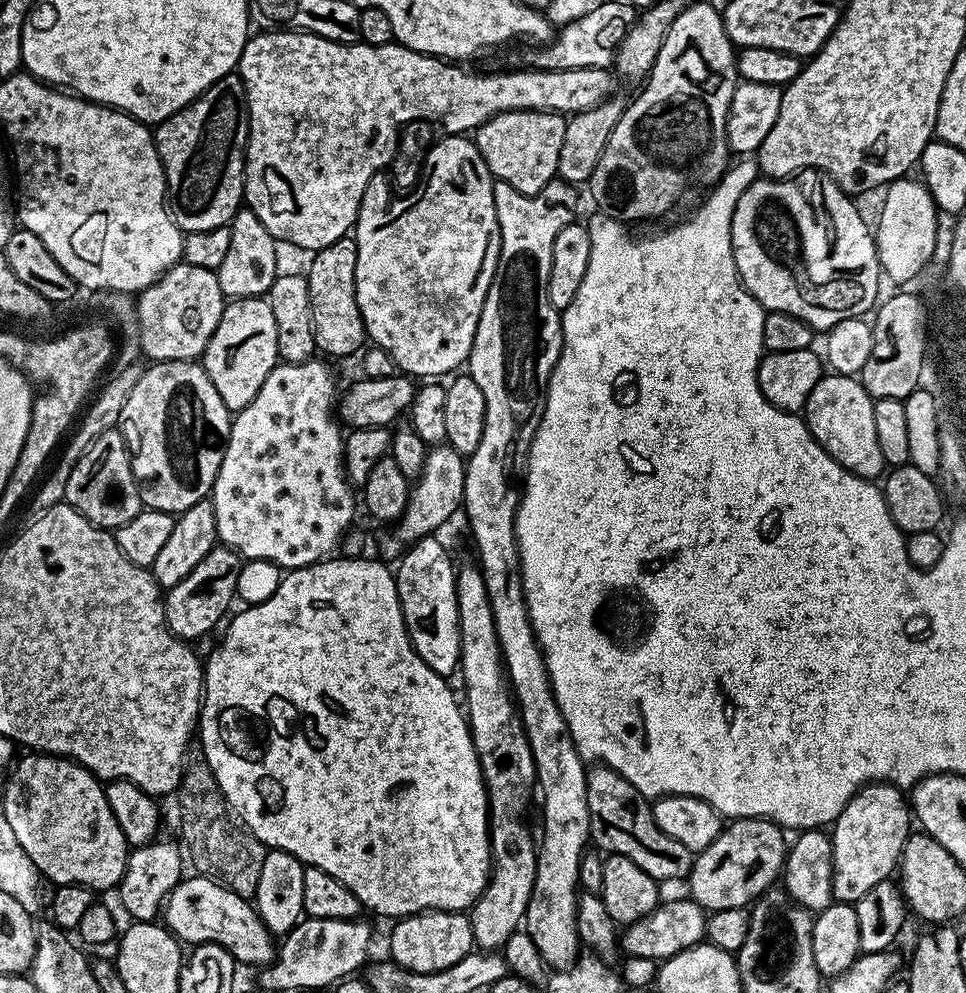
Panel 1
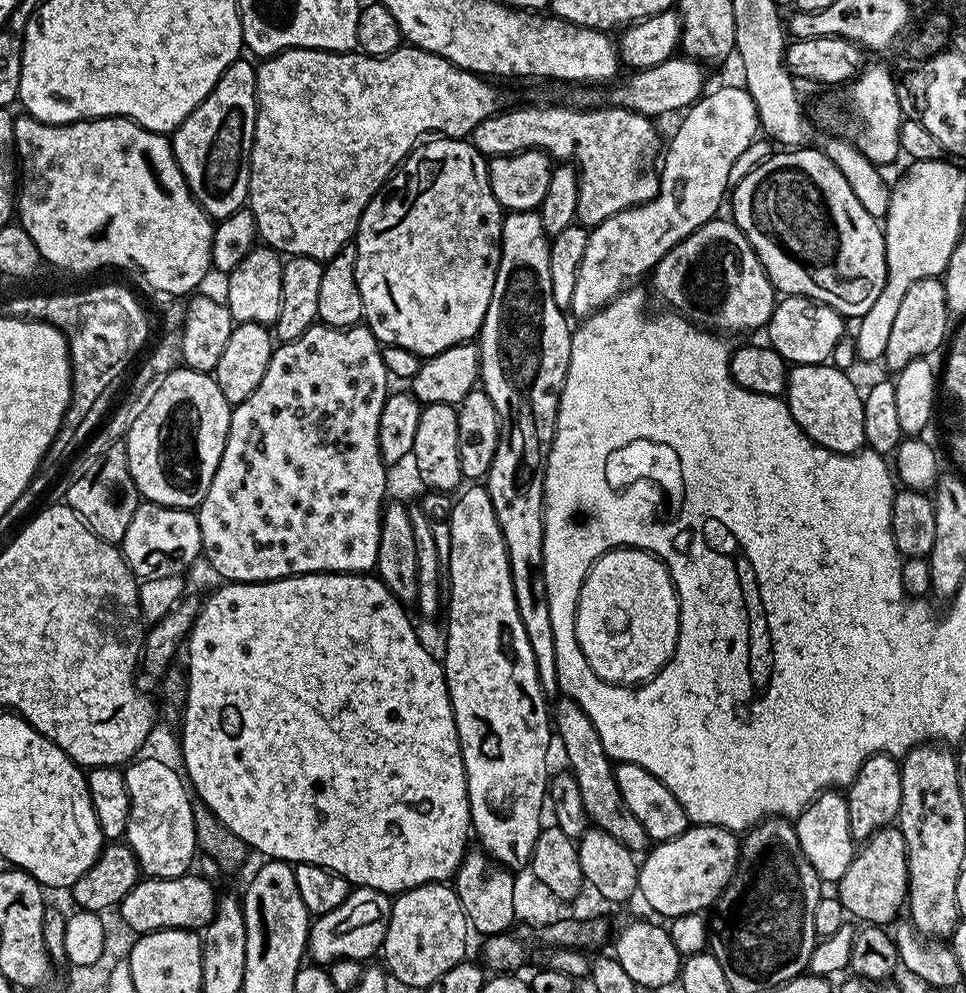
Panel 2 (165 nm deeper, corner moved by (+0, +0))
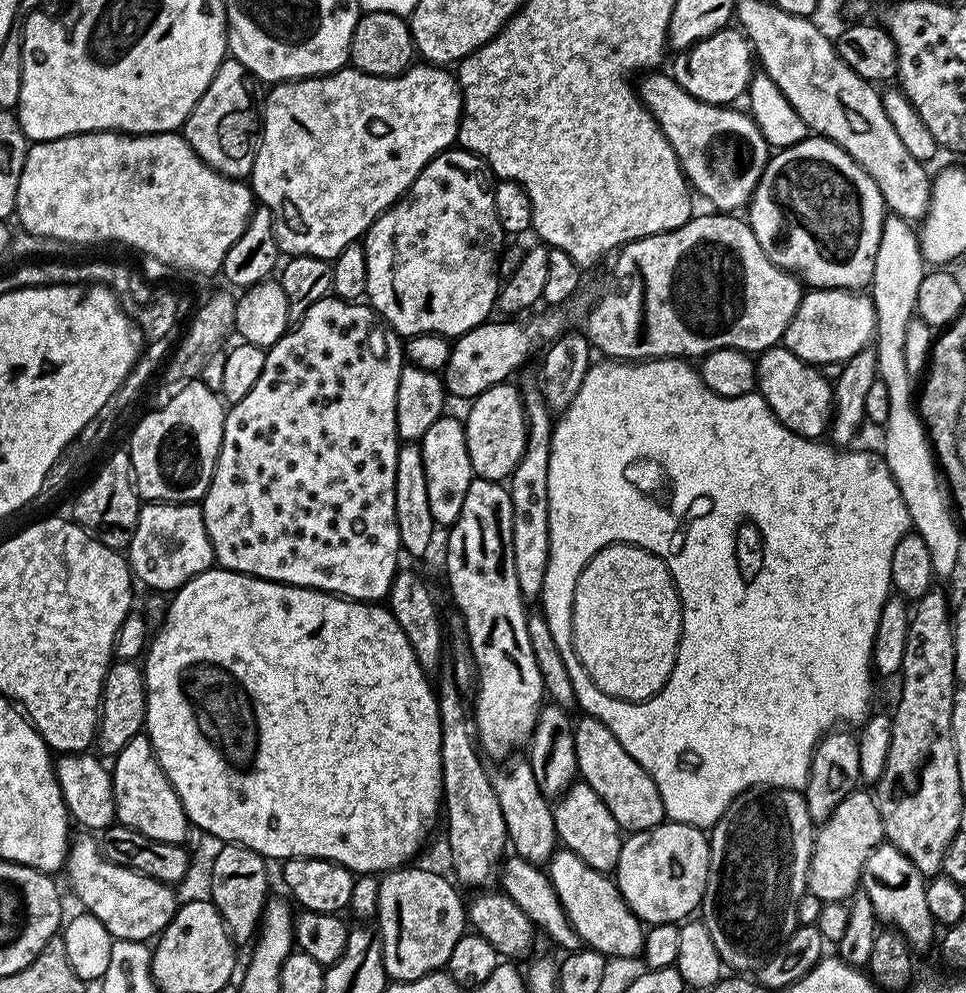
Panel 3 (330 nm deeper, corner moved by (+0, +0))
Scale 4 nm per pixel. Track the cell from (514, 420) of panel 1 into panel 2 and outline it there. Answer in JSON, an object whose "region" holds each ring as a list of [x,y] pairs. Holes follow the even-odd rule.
{"region":[[[539,211],[508,212],[503,217],[503,222],[496,281],[478,337],[479,383],[490,402],[494,402],[494,410],[498,410],[500,419],[498,450],[494,454],[494,462],[490,462],[486,487],[490,494],[490,502],[494,502],[494,514],[498,518],[498,526],[506,542],[506,554],[514,582],[514,602],[518,602],[518,618],[522,618],[526,638],[530,638],[530,650],[534,650],[534,666],[538,670],[540,689],[545,697],[552,698],[560,692],[560,687],[558,662],[554,658],[554,626],[550,626],[550,602],[546,598],[542,558],[544,467],[548,464],[552,439],[556,437],[556,415],[560,409],[560,395],[570,366],[573,329],[570,324],[568,328],[569,317],[565,309],[560,308],[558,302],[554,302],[554,294],[550,290],[550,237],[542,226]]]}

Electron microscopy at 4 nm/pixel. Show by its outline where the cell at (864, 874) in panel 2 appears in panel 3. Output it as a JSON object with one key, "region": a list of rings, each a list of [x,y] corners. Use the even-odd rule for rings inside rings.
{"region":[[[871,791],[851,792],[828,819],[815,829],[812,842],[812,857],[808,871],[808,891],[826,904],[835,904],[849,899],[861,887],[860,875],[864,873],[866,858],[879,844],[885,843],[882,814]]]}

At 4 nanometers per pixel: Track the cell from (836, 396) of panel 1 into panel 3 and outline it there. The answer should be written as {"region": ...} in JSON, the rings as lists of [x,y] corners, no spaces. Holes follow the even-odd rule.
{"region":[[[777,346],[759,353],[756,374],[759,395],[763,396],[778,422],[807,440],[823,437],[829,431],[833,413],[833,383],[822,376],[817,365],[807,364],[789,348]]]}

